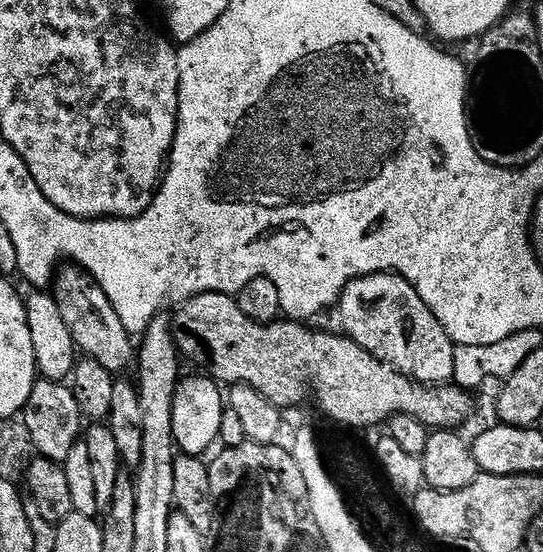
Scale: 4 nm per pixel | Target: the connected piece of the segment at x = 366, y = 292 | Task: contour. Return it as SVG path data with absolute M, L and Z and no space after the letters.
M373 273L350 281L340 298L341 309L345 336L364 347L364 351L368 351L373 357L379 357L386 365L393 365L399 373L422 385L449 385L453 382L455 344L444 327L440 327L436 315L428 311L424 299L416 295L416 287L412 287L412 283L408 283L404 277L399 277L397 273Z

